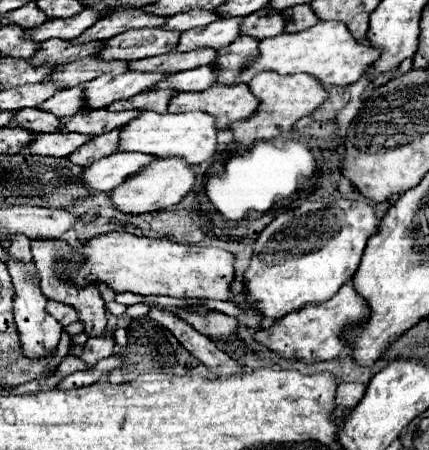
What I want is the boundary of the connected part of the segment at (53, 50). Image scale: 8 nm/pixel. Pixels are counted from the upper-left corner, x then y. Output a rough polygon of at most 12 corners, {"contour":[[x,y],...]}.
{"contour":[[48,39],[40,43],[32,63],[66,65],[96,55],[102,41],[70,45]]}

